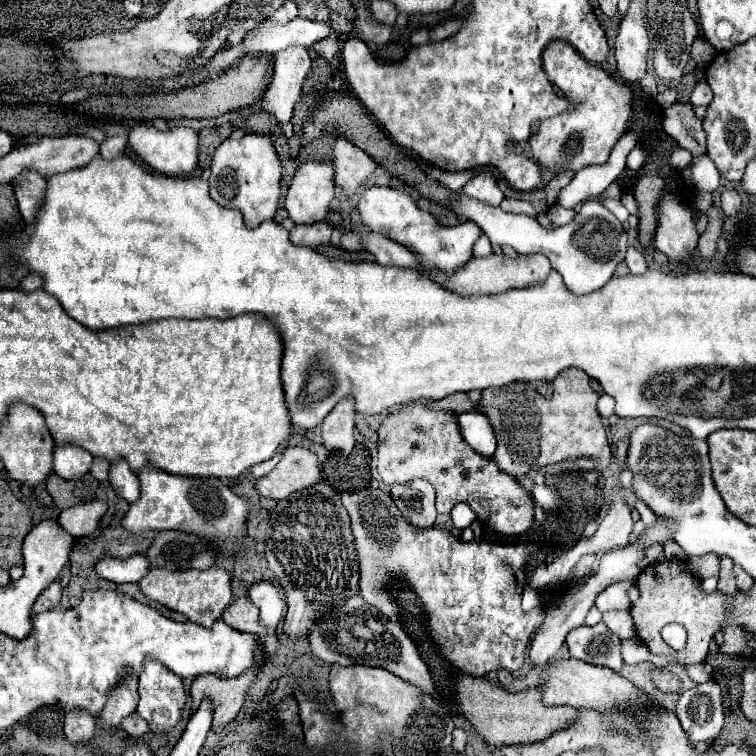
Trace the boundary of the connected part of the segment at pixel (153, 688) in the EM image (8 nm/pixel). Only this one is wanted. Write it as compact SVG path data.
M146 657L144 665L142 665L142 671L140 671L138 693L140 693L140 703L138 703L136 711L140 711L140 717L148 721L150 731L160 733L160 731L168 731L176 725L176 721L180 719L182 709L186 705L186 691L184 691L182 679L176 673L172 673L160 661L156 661L152 657Z

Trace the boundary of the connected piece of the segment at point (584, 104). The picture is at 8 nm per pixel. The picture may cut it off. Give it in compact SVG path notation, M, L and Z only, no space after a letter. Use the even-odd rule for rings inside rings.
M552 41L544 55L544 69L548 79L574 103L578 111L564 113L542 121L538 133L530 137L530 149L534 159L554 175L578 173L588 165L602 165L608 161L614 145L628 131L632 121L632 91L628 85L612 79L604 69L584 61L568 43ZM570 141L578 141L578 149L570 149Z

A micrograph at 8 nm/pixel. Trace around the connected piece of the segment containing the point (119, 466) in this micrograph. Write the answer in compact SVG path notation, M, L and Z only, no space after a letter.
M126 459L112 461L112 465L110 465L110 485L128 503L136 501L136 497L140 495L138 477L136 477L136 473L132 473L132 469L130 469Z

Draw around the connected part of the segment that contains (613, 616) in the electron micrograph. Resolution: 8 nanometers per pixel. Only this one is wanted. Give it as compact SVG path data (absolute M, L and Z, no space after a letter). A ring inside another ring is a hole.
M606 611L602 615L602 621L618 633L620 639L632 639L636 635L634 625L632 625L632 617L628 611Z

